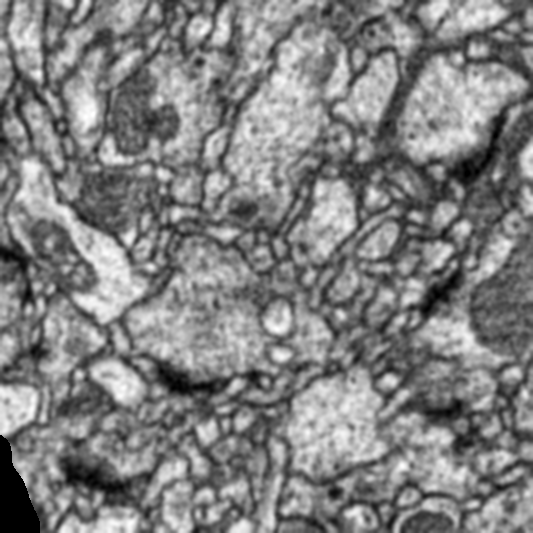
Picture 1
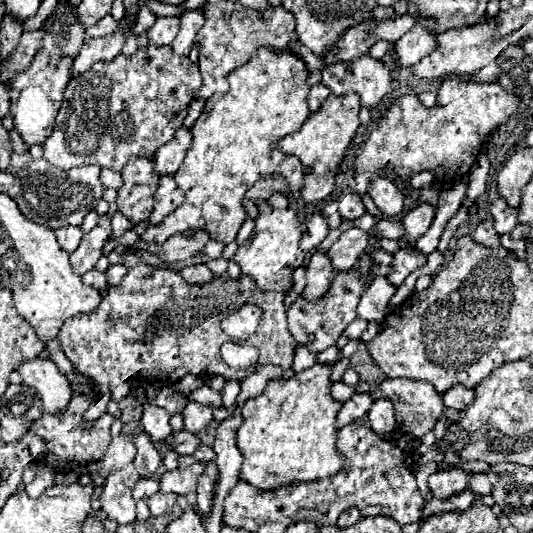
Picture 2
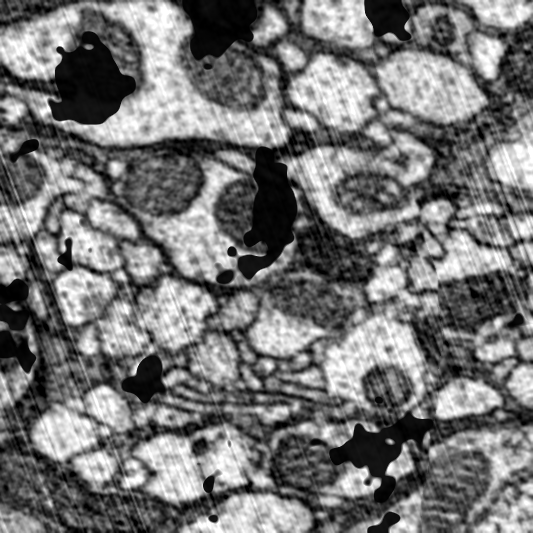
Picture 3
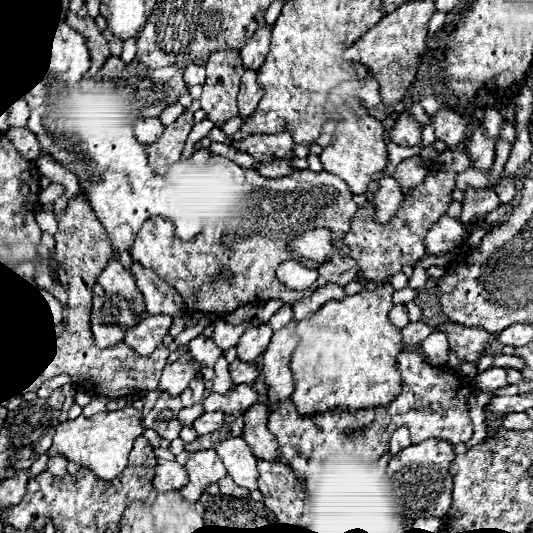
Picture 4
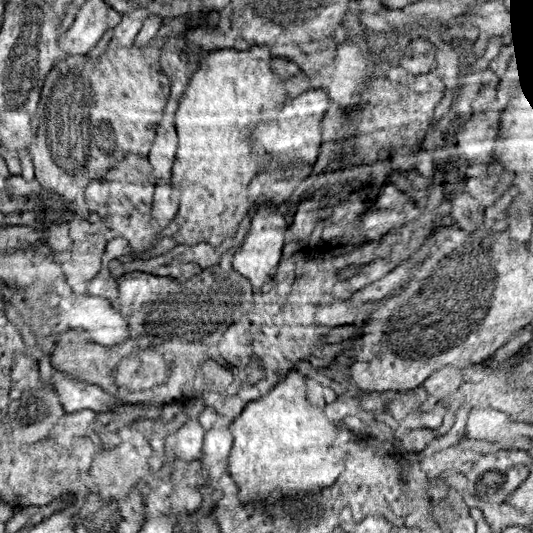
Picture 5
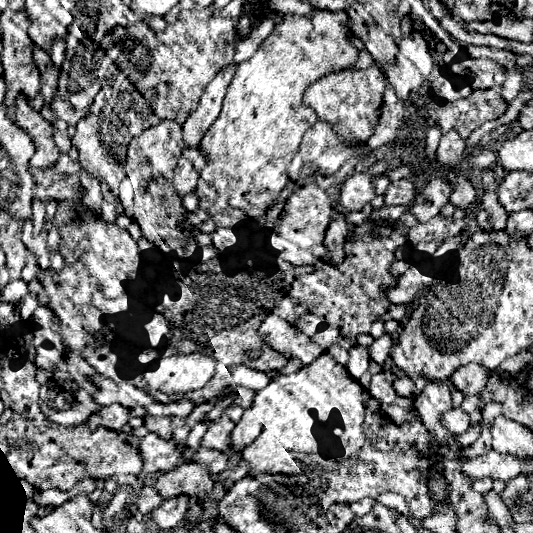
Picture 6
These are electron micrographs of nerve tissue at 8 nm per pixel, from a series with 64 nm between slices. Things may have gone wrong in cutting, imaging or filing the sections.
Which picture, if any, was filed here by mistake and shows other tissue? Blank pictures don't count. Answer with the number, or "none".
3

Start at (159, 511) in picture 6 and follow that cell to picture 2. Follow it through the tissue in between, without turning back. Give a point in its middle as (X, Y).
(159, 504)

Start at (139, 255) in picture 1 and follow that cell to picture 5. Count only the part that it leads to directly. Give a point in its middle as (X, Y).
(82, 261)

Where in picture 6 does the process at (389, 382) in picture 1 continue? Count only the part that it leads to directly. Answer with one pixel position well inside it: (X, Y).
(360, 357)

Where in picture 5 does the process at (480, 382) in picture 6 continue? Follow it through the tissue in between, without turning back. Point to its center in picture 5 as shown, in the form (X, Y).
(442, 383)

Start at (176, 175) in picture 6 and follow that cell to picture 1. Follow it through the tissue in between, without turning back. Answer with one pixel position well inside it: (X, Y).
(216, 185)

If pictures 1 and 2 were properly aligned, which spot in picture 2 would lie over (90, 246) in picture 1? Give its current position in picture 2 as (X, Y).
(30, 246)

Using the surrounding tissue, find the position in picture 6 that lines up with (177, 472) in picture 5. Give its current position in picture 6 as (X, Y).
(193, 462)

